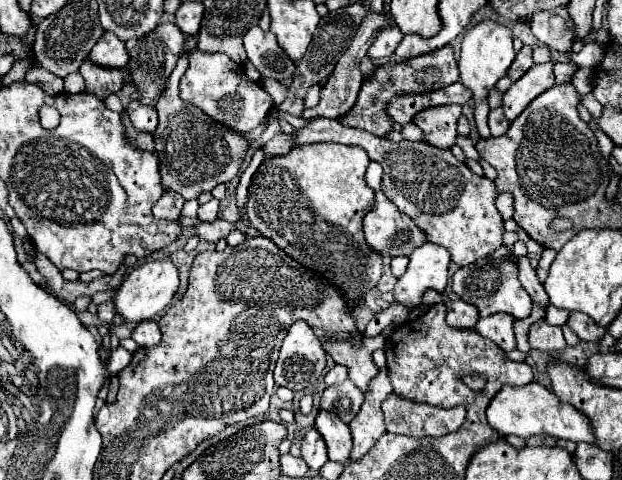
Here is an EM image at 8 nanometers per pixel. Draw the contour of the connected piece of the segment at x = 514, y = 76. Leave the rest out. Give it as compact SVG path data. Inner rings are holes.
M522 48L516 56L516 60L512 62L512 66L508 68L506 76L498 80L498 84L494 86L498 92L506 92L518 78L522 78L530 68L534 66L534 60L532 60L532 48Z

